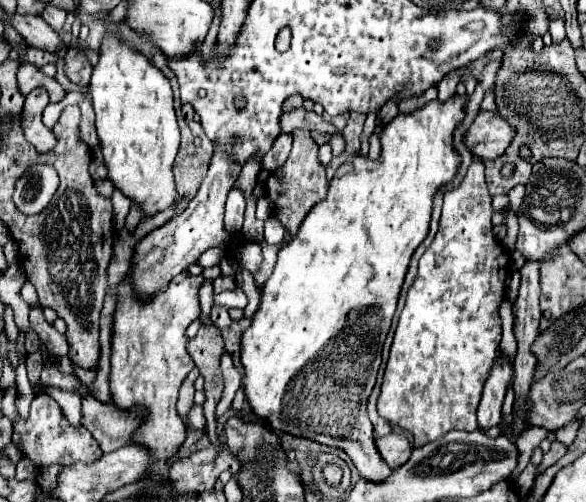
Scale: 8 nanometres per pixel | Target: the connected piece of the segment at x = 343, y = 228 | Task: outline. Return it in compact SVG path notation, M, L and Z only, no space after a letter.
M455 95L447 103L439 103L435 99L429 105L425 105L423 109L419 109L419 111L415 111L411 115L397 115L393 119L393 123L383 127L383 133L381 133L381 149L383 151L381 151L377 161L371 161L369 157L357 155L357 157L353 157L351 163L345 163L343 167L337 169L333 181L329 183L327 199L317 203L309 211L309 215L301 223L301 229L299 229L297 237L291 243L287 243L285 247L281 247L281 251L277 255L277 265L273 269L273 275L265 281L265 285L261 289L261 303L259 303L259 309L255 311L255 315L251 319L251 327L241 337L241 363L243 363L243 369L245 369L241 385L243 385L247 403L251 405L253 413L261 421L267 421L273 431L281 431L281 433L289 433L289 435L295 435L295 437L313 439L313 441L317 441L321 445L343 449L351 457L351 461L353 461L355 469L359 471L359 475L365 481L371 481L371 483L385 481L391 475L391 469L385 465L385 461L381 459L381 455L375 449L373 425L371 425L371 421L367 417L367 409L365 409L367 407L367 397L371 395L371 389L375 385L375 377L377 377L377 371L379 371L379 365L381 365L381 347L383 347L385 335L387 335L387 331L391 327L391 319L393 319L393 313L395 313L395 307L397 307L399 289L401 289L403 277L407 273L409 259L411 259L413 251L417 249L417 245L427 237L427 231L429 231L433 195L435 195L435 191L441 185L449 183L453 179L453 175L457 173L457 169L459 169L461 157L455 153L451 139L453 139L455 125L461 123L461 119L465 115L463 113L463 105L465 105L465 95Z

